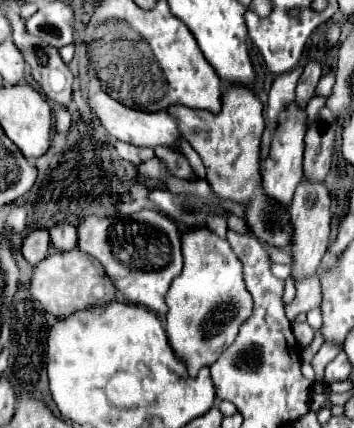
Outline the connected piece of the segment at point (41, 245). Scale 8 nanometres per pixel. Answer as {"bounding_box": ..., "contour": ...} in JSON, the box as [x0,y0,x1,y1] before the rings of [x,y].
{"bounding_box":[22,230,50,266],"contour":[[[34,230],[24,238],[22,244],[22,256],[36,266],[38,262],[42,262],[44,258],[48,258],[48,250],[50,250],[50,236],[46,230]]]}

